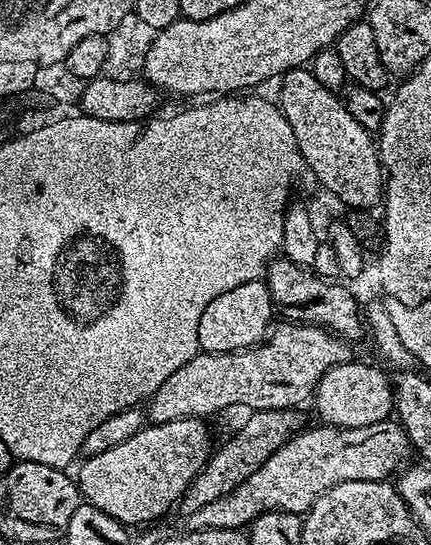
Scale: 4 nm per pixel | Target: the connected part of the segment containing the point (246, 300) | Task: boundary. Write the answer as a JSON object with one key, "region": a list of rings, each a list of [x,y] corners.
{"region":[[[266,281],[246,282],[237,288],[229,288],[229,292],[221,292],[221,296],[209,300],[205,312],[201,312],[201,324],[197,324],[200,351],[220,354],[258,346],[272,329],[271,310],[273,303]]]}

